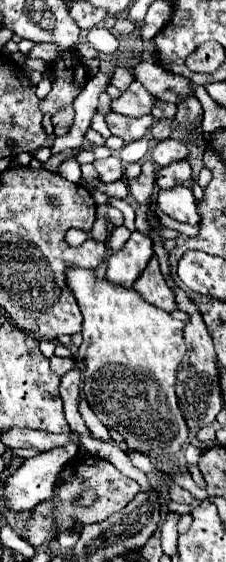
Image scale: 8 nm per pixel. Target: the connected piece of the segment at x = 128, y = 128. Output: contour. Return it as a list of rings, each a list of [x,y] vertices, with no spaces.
[[[107,112],[107,114],[105,114],[105,122],[107,122],[111,134],[123,138],[125,142],[133,142],[133,140],[143,138],[143,136],[147,134],[149,126],[153,124],[153,120],[155,120],[155,118],[153,118],[151,114],[145,114],[145,116],[137,118],[137,120],[133,120],[133,118],[123,118],[123,116],[113,114],[113,112]]]

